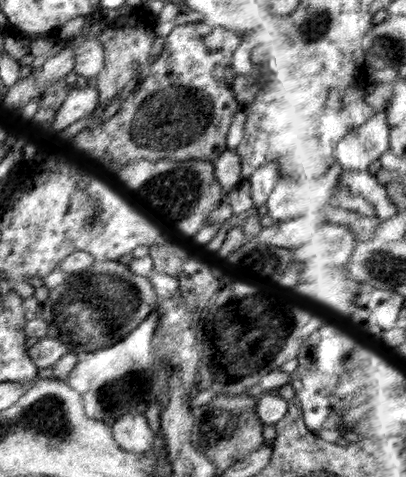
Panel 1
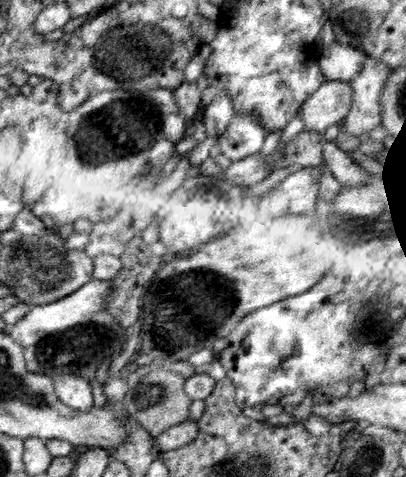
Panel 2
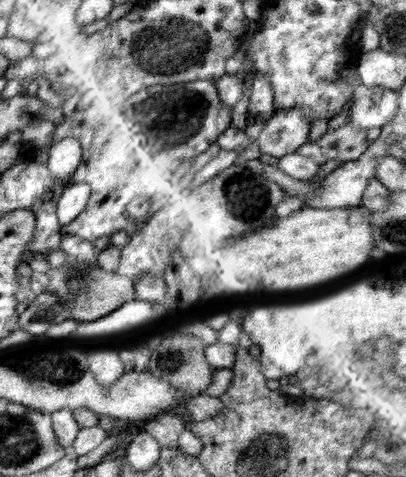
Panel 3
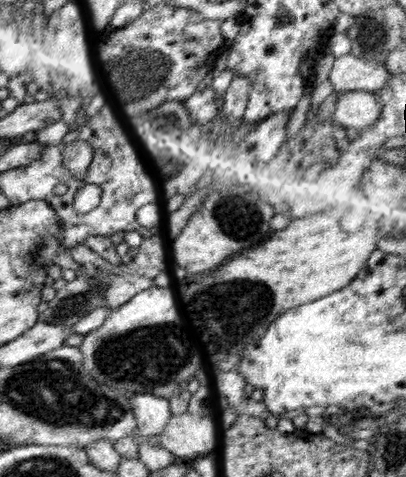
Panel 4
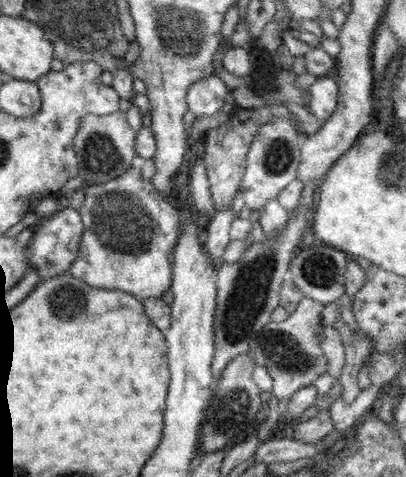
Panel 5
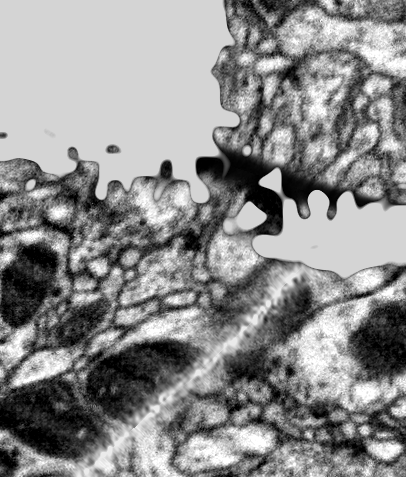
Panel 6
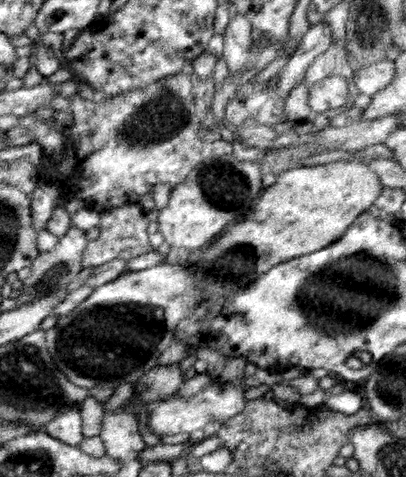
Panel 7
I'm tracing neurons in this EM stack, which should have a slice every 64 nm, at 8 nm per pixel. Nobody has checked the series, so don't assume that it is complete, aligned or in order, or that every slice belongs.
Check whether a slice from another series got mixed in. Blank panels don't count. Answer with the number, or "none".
5

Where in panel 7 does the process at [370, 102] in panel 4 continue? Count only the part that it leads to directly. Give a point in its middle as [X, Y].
[376, 76]

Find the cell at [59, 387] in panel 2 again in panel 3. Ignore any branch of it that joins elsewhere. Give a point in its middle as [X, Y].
[106, 363]

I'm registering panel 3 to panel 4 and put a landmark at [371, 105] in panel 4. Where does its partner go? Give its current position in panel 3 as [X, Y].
[397, 105]

